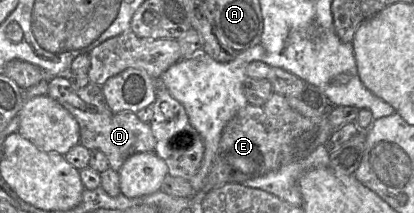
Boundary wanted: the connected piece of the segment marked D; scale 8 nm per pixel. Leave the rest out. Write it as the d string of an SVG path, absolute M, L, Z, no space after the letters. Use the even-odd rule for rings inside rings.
M58 75L48 81L47 95L68 110L79 124L80 143L88 150L100 150L107 158L109 168L119 171L125 160L133 154L153 152L156 139L149 123L142 122L134 112L115 113L107 106L102 87L89 83L78 88L65 75Z

